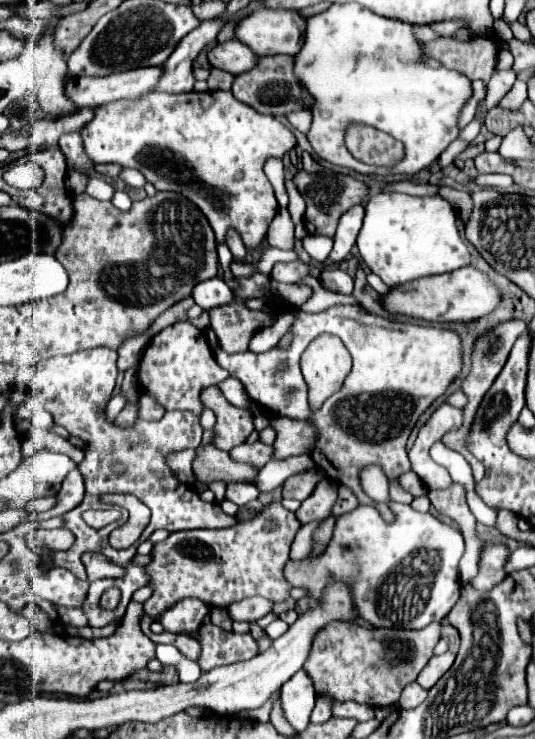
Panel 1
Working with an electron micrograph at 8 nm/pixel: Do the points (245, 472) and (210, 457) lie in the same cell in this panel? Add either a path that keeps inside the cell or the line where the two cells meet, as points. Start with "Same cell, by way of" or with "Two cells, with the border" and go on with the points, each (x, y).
Same cell, by way of (227, 467)

